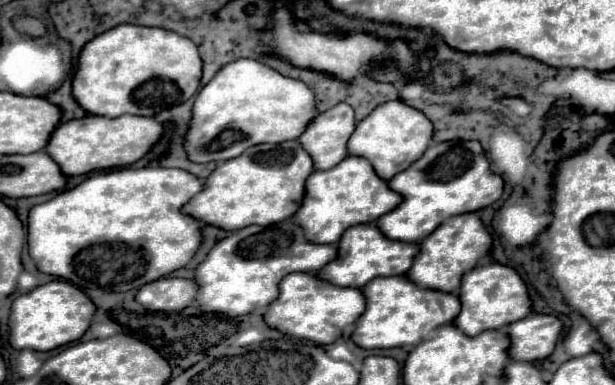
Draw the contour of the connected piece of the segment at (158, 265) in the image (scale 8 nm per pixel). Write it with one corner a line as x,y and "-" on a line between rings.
118,168
112,172
96,172
78,186
36,204
28,212
28,252
36,268
44,274
58,276
80,290
100,288
112,292
138,290
146,282
164,278
166,274
186,266
200,246
202,222
182,214
182,206
202,190
200,178
180,168

